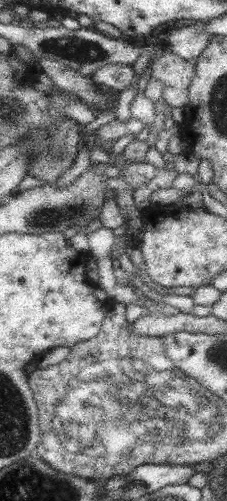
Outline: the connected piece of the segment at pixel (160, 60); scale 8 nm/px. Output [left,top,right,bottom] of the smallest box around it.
[150,50,197,108]

